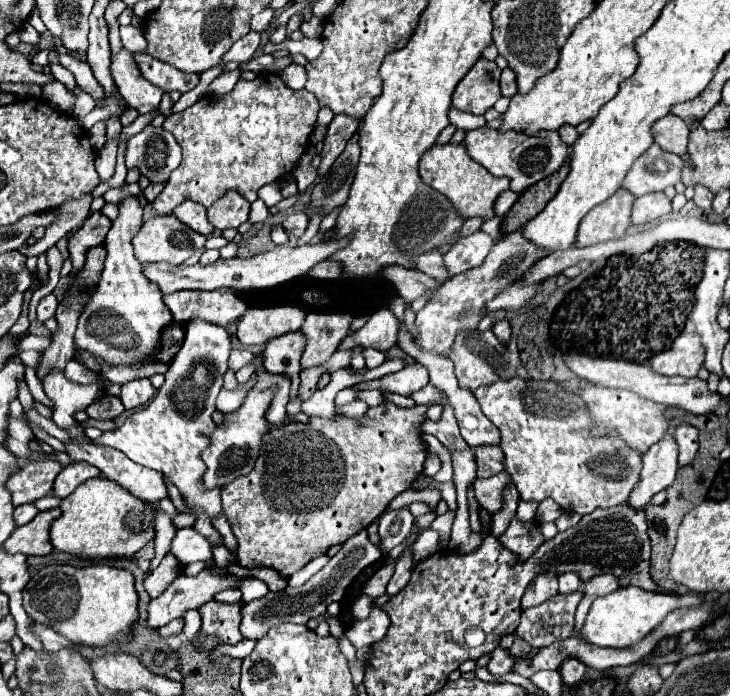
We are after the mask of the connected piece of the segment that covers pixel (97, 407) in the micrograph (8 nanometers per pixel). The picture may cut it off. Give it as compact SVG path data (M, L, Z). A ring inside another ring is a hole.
M105 394L99 402L91 404L85 412L93 420L111 420L111 418L115 418L115 416L119 416L123 412L123 404L121 404L121 400L117 396Z

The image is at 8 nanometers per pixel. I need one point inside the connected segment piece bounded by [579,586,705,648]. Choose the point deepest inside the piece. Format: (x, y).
(622, 618)

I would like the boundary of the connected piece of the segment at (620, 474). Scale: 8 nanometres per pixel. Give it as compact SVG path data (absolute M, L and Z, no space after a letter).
M515 376L479 386L475 398L483 414L501 432L499 446L505 454L503 464L523 500L541 502L553 498L565 512L585 516L595 508L623 504L627 492L637 484L641 472L639 452L631 452L631 448L615 440L615 436L591 440L591 436L587 436L591 420L587 420L583 400L569 396L559 384Z

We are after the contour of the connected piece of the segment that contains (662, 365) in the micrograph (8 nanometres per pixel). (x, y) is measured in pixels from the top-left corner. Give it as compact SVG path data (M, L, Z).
M681 332L671 350L659 352L647 360L647 364L663 376L687 376L693 378L699 374L699 368L705 362L705 346L697 332Z

